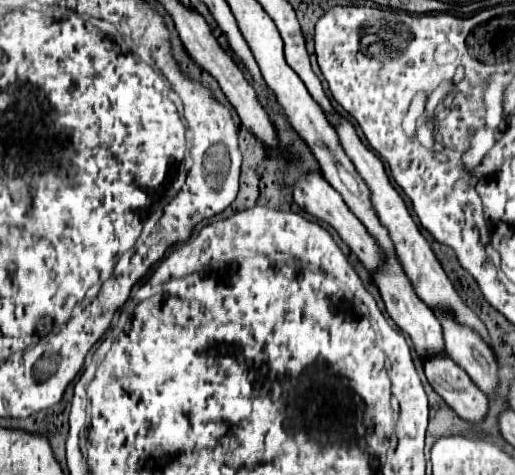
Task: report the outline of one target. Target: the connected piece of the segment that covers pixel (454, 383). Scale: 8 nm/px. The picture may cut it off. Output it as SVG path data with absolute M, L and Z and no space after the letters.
M447 353L423 357L423 367L431 387L461 419L477 423L485 417L487 395L473 385L469 375Z

